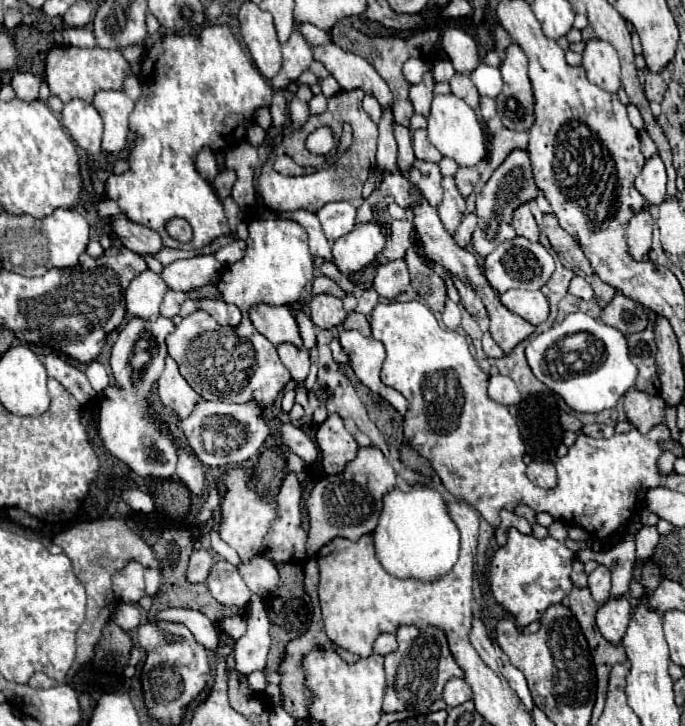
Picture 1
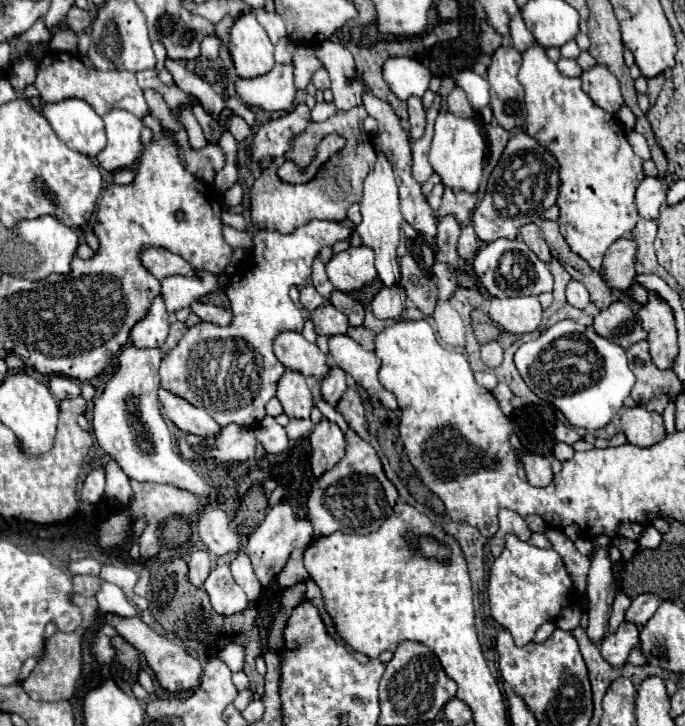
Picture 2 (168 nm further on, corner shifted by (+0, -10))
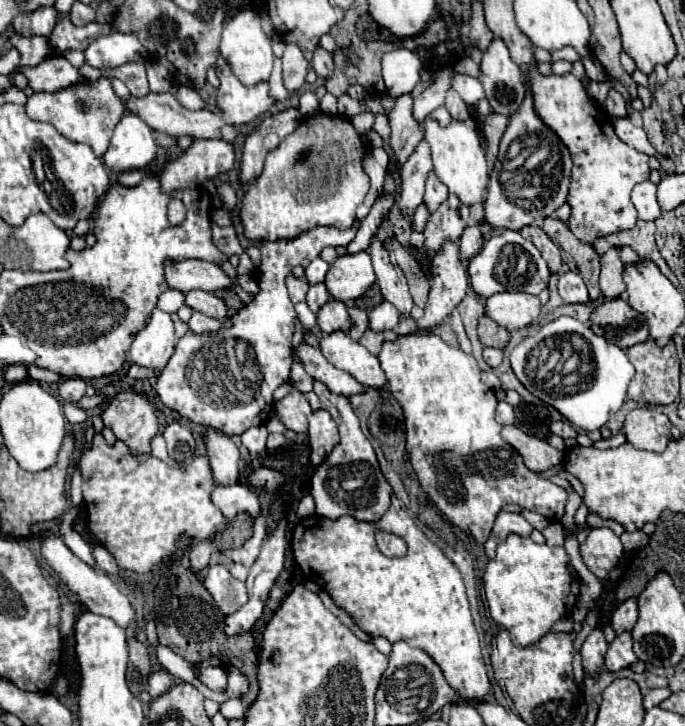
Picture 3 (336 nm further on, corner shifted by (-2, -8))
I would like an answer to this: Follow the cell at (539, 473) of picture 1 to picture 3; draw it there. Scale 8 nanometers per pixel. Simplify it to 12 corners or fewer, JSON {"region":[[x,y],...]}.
{"region":[[503,426],[501,436],[535,472],[547,472],[563,452],[517,426]]}

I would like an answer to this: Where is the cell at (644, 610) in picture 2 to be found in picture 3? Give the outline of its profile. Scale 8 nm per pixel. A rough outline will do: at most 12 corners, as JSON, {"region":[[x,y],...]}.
{"region":[[629,598],[613,612],[615,634],[631,632],[637,600]]}

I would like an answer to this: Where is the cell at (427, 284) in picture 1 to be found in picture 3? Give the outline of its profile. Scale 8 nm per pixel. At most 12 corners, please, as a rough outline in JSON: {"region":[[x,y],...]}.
{"region":[[383,240],[391,262],[403,270],[413,302],[425,308],[429,280],[417,260],[397,242]]}

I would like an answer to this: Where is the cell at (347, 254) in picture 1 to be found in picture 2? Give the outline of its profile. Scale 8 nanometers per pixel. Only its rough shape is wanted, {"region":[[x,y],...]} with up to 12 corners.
{"region":[[351,246],[327,262],[327,276],[341,292],[369,284],[375,252]]}

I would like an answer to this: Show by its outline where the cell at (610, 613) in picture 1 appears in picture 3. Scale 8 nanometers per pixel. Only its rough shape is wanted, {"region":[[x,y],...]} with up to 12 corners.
{"region":[[629,632],[619,634],[605,654],[605,668],[619,672],[637,662]]}

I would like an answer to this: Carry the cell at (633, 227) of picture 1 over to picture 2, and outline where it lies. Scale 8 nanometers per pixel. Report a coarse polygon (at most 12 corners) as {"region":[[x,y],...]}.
{"region":[[633,238],[611,244],[603,262],[605,280],[623,292],[637,274]]}

